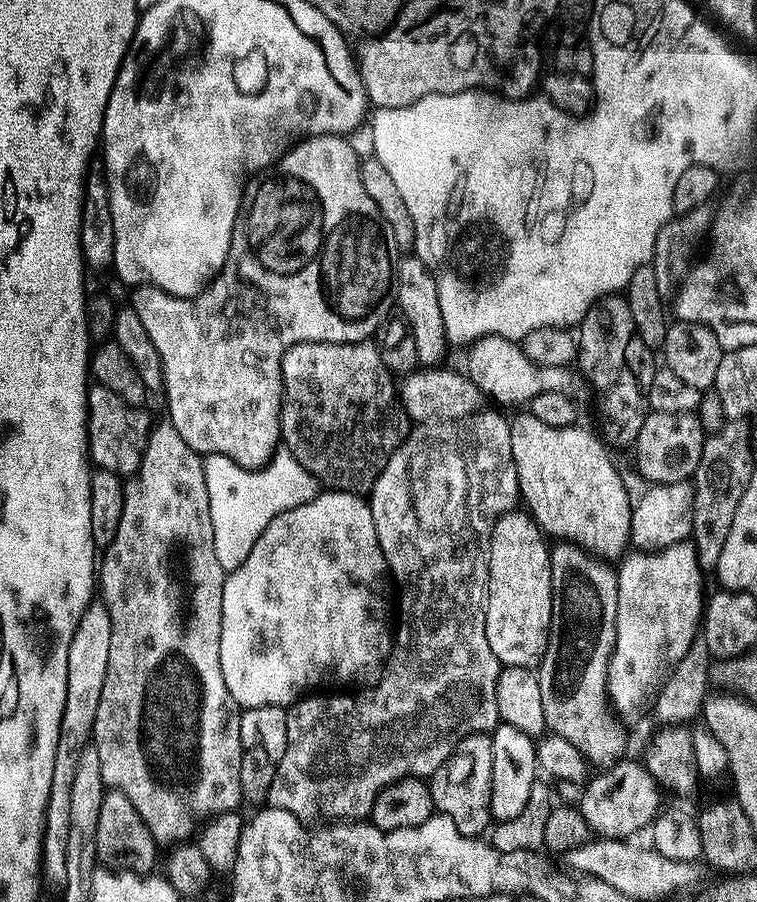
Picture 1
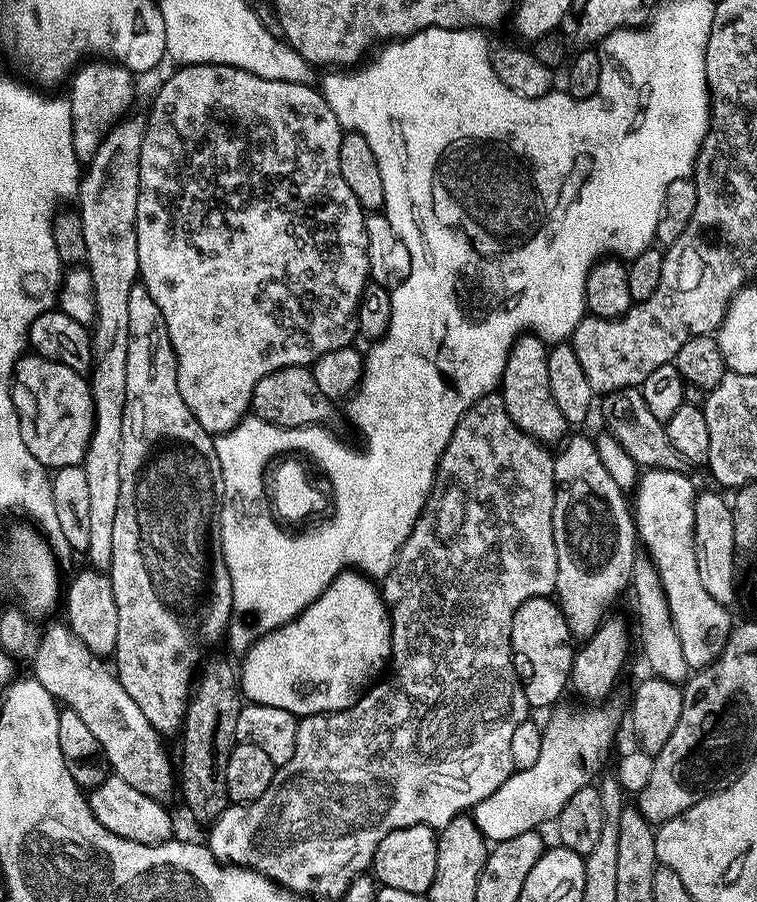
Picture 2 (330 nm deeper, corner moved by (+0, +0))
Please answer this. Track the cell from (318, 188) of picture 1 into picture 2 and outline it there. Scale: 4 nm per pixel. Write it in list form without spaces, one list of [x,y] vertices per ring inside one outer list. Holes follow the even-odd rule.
[[[183,65],[179,67],[156,92],[156,97],[152,100],[152,109],[146,115],[146,123],[144,126],[144,137],[142,138],[142,154],[138,158],[138,214],[136,215],[136,237],[138,238],[138,266],[140,274],[139,283],[146,286],[146,290],[150,290],[150,298],[154,298],[154,302],[158,305],[158,310],[162,310],[162,318],[166,318],[166,330],[170,334],[170,342],[174,346],[174,354],[176,355],[176,369],[178,370],[178,390],[182,394],[182,402],[186,402],[186,406],[190,406],[190,414],[194,414],[194,418],[198,418],[198,426],[202,426],[202,430],[219,434],[229,432],[235,424],[239,424],[241,420],[249,415],[252,407],[252,395],[254,394],[254,386],[258,386],[258,382],[262,378],[266,378],[266,374],[270,374],[274,370],[282,370],[283,368],[295,368],[301,362],[312,362],[319,353],[338,350],[340,347],[351,345],[357,339],[358,329],[356,326],[356,311],[360,305],[360,294],[365,284],[370,280],[370,269],[367,250],[367,232],[364,229],[364,220],[366,217],[365,209],[360,207],[358,198],[354,198],[350,186],[346,186],[346,178],[342,178],[342,170],[338,166],[338,146],[340,145],[340,137],[342,129],[336,120],[334,110],[330,110],[330,106],[324,100],[323,95],[319,91],[315,92],[315,87],[307,84],[295,84],[294,82],[268,81],[266,78],[260,78],[254,73],[248,73],[244,69],[238,69],[230,65]],[[246,160],[256,160],[256,190],[246,195],[251,200],[251,207],[241,202],[240,187],[246,182],[246,172],[250,172],[250,168],[246,170]]]

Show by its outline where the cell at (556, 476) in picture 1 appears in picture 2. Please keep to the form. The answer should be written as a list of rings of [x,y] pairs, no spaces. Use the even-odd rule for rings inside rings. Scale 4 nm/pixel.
[[[531,334],[517,336],[508,354],[504,376],[500,379],[499,387],[502,389],[504,405],[512,421],[541,444],[556,446],[569,435],[570,426],[562,410],[558,410],[558,405],[554,402],[554,394],[550,394],[548,349],[549,345],[538,336]]]

